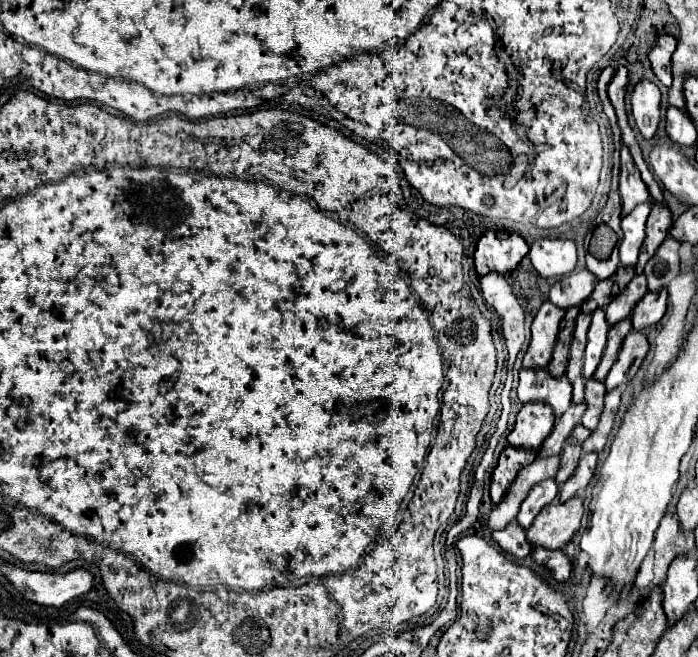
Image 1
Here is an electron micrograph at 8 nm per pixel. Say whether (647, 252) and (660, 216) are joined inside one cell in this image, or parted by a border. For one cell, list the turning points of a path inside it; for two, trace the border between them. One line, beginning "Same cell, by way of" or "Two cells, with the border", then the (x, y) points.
Same cell, by way of (654, 231)

